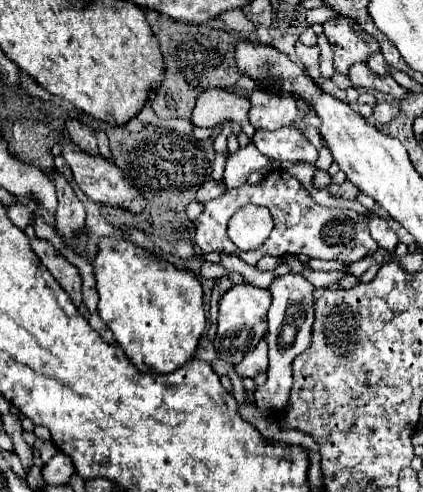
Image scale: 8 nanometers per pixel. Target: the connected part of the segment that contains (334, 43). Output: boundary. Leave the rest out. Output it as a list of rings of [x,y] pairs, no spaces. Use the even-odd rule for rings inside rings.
[[[346,16],[326,20],[324,36],[334,50],[334,68],[340,74],[348,74],[348,68],[356,62],[364,64],[364,58],[368,58],[368,54],[380,52],[378,42],[370,34],[364,34],[356,22]]]

